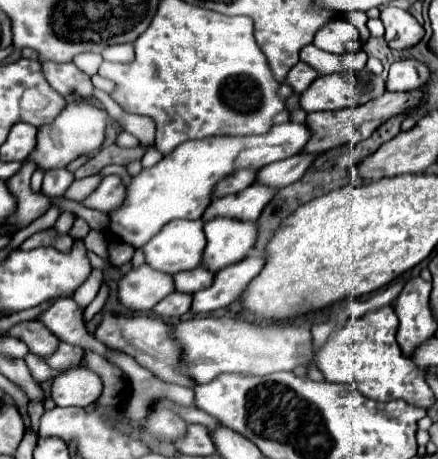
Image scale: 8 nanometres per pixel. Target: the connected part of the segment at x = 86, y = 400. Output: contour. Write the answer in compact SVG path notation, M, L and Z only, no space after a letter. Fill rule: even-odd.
M68 368L52 382L52 400L56 406L88 406L98 400L102 380L88 368Z

